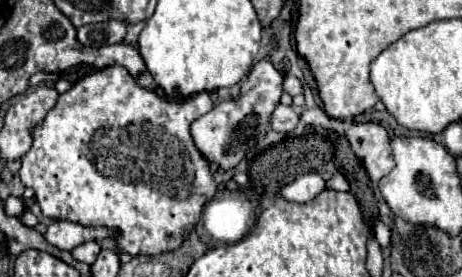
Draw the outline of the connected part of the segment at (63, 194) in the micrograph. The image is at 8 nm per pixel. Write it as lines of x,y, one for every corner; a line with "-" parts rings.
110,66
110,68
102,68
90,76
86,76
84,80
80,80
78,84
74,84
68,92
60,94
56,106
48,112
46,120
42,122
42,126
36,128
34,132
34,144
30,148
30,152
26,152
22,156
22,168
20,168
20,180
24,186
30,186
36,192
36,200
42,208
42,214
52,218
52,220
72,220
84,226
108,226
108,228
116,228
120,230
118,240
118,248
122,252
128,252
132,256
136,254
162,254
162,252
170,252
174,248
178,248
184,238
194,230
196,222
200,220
202,208
206,202
210,202
216,194
216,182
212,180
212,170
210,164
206,162
206,158
196,150
192,136
190,136
190,124
192,120
196,120
198,116
206,114
212,108
212,100
206,92
200,94
192,94
186,100
170,100
166,96
160,96
154,90
146,90
142,88
132,76
130,72
126,72
126,68
122,66

